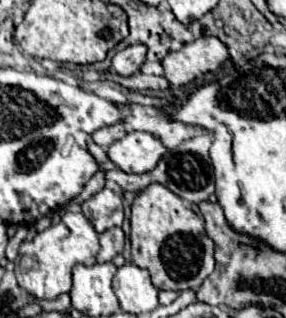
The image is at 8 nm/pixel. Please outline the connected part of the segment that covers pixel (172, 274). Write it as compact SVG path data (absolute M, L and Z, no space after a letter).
M151 183L131 205L131 259L137 267L151 273L159 289L193 289L197 291L205 277L211 275L213 241L203 233L203 219L195 215L183 201L165 185Z

